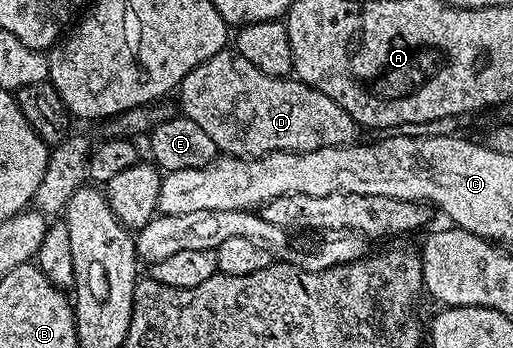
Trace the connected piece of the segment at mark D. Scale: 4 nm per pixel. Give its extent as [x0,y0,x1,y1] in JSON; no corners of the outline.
[178,47,358,157]

